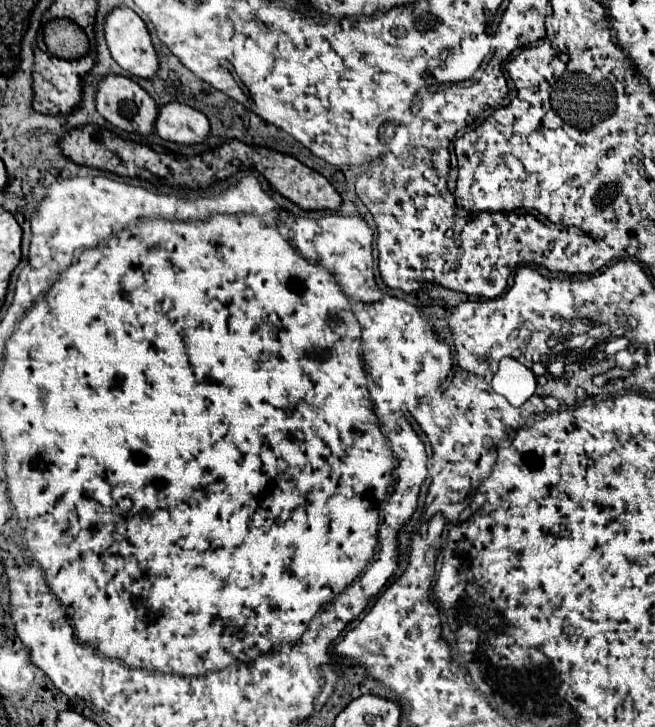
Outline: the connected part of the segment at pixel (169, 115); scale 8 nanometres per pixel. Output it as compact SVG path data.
M170 102L168 106L160 108L156 120L156 134L168 142L184 146L202 144L208 140L210 122L202 112L192 110L190 106Z

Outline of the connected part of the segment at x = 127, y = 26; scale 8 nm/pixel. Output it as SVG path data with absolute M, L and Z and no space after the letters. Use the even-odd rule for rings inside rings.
M128 6L114 8L108 14L108 18L106 18L104 30L106 30L106 42L108 42L108 48L112 52L112 58L126 72L130 72L132 76L138 76L138 78L152 78L152 76L156 76L156 72L160 68L158 52L156 52L156 48L152 44L152 38L150 38L150 32L148 32L144 20L134 10L130 10Z

